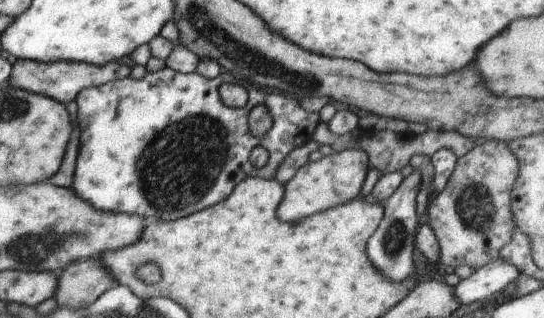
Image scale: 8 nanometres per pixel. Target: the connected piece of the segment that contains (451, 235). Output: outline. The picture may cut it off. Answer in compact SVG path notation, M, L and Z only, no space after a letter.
M482 139L468 153L457 159L456 169L444 189L432 194L433 200L428 205L425 217L438 240L440 262L449 270L463 265L475 269L484 267L497 260L500 250L510 243L512 234L516 231L510 211L510 194L518 172L518 162L507 142Z

